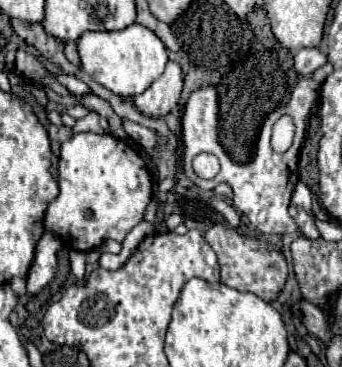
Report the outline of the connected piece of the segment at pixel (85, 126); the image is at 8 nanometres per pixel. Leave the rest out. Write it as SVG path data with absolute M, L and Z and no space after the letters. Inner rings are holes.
M89 113L89 115L79 119L79 121L73 125L71 133L73 133L73 135L77 135L77 133L83 133L83 131L95 130L99 134L109 133L109 130L103 127L106 125L108 125L108 122L105 118L99 117L97 113ZM93 119L95 119L95 121L93 121Z

